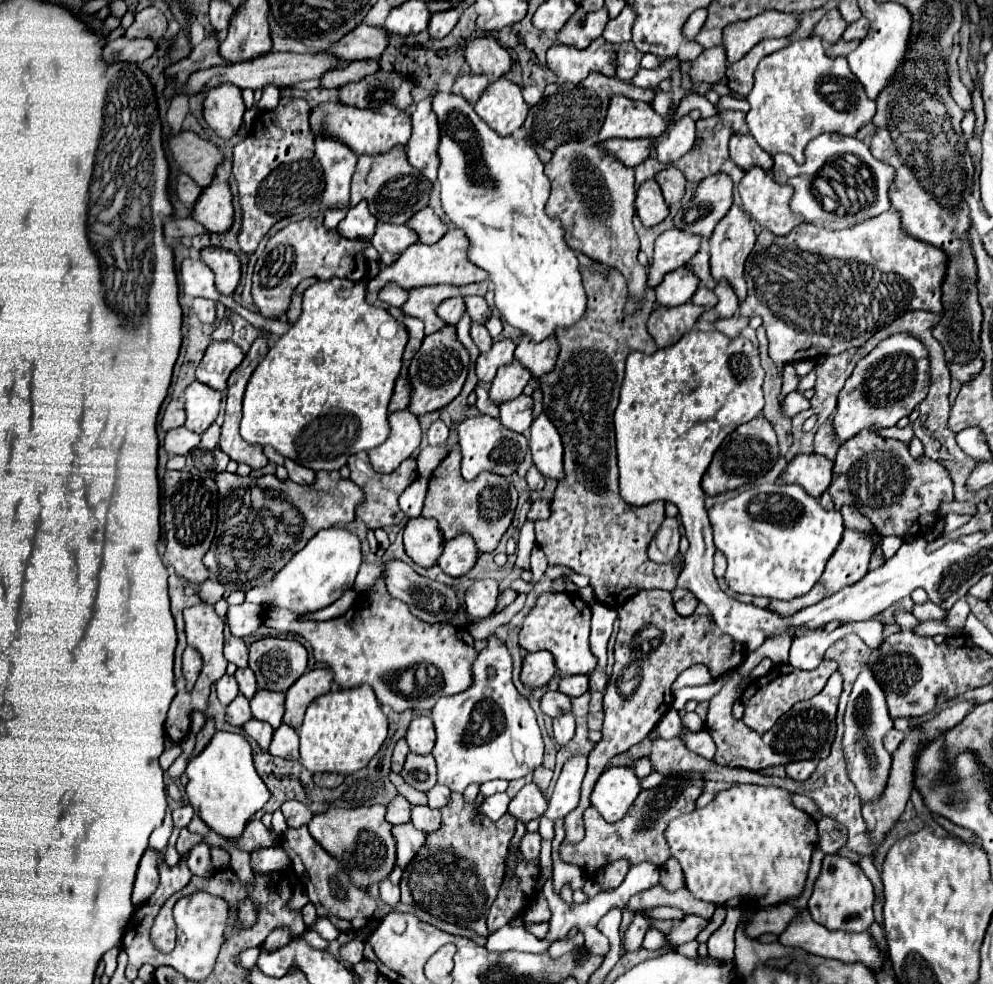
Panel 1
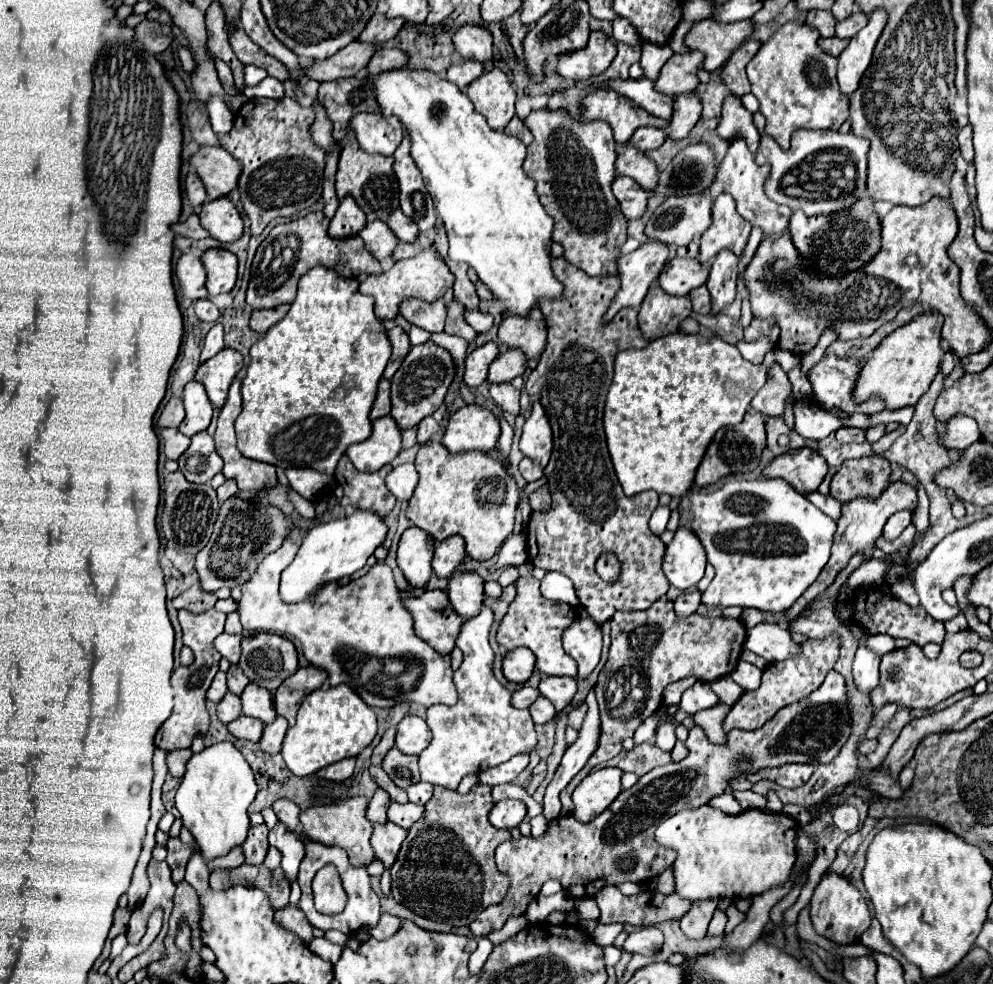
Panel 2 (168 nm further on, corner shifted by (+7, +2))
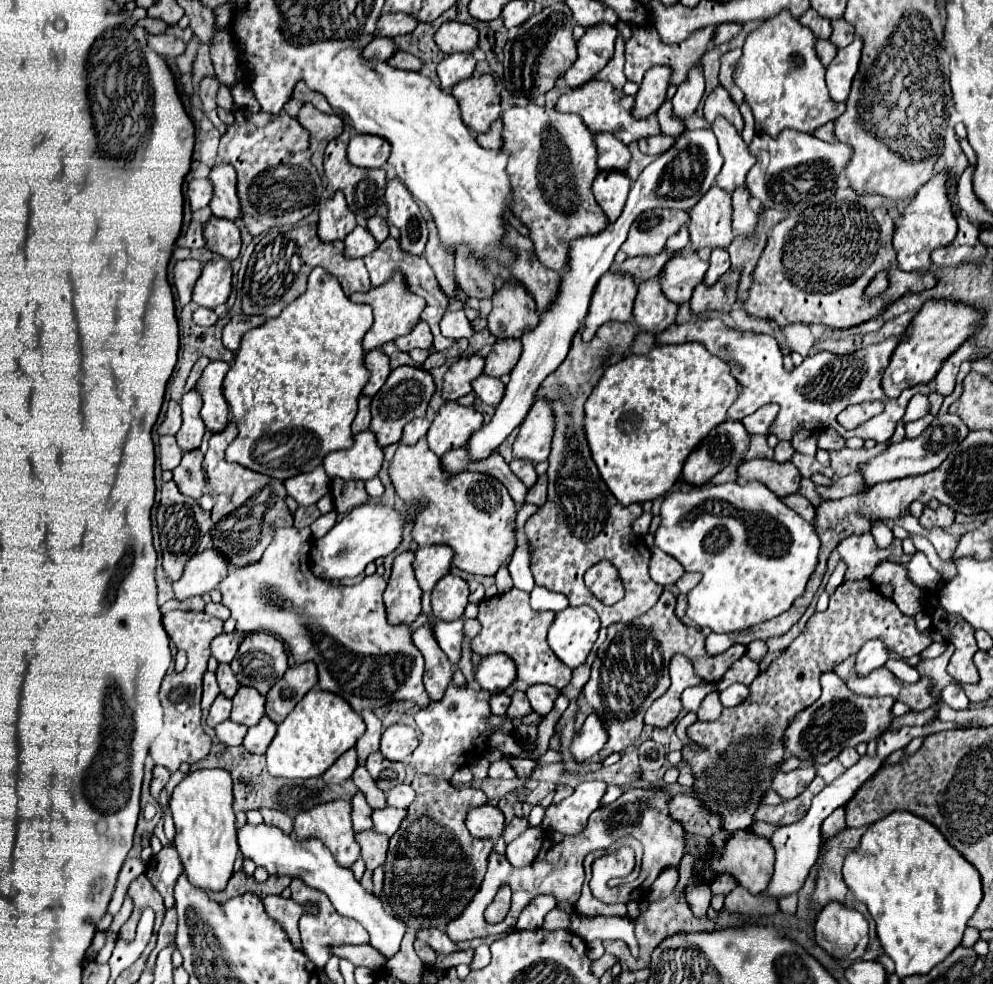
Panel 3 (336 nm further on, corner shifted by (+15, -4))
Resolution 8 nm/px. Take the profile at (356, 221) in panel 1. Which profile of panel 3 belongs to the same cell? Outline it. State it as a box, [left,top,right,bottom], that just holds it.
[318,193,356,241]

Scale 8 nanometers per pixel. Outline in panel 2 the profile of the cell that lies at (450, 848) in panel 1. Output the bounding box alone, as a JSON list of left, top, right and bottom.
[390,783,512,927]

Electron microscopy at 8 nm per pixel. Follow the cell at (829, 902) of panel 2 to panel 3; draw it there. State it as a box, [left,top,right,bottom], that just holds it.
[814,903,868,961]

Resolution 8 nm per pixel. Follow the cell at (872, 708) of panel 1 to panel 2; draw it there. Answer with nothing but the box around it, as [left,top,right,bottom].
[852,643,880,697]

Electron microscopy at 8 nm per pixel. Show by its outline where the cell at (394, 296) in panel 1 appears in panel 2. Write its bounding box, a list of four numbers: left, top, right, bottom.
[400,297,448,333]

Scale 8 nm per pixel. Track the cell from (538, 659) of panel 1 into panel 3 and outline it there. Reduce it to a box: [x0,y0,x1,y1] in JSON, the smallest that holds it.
[474,653,516,695]

